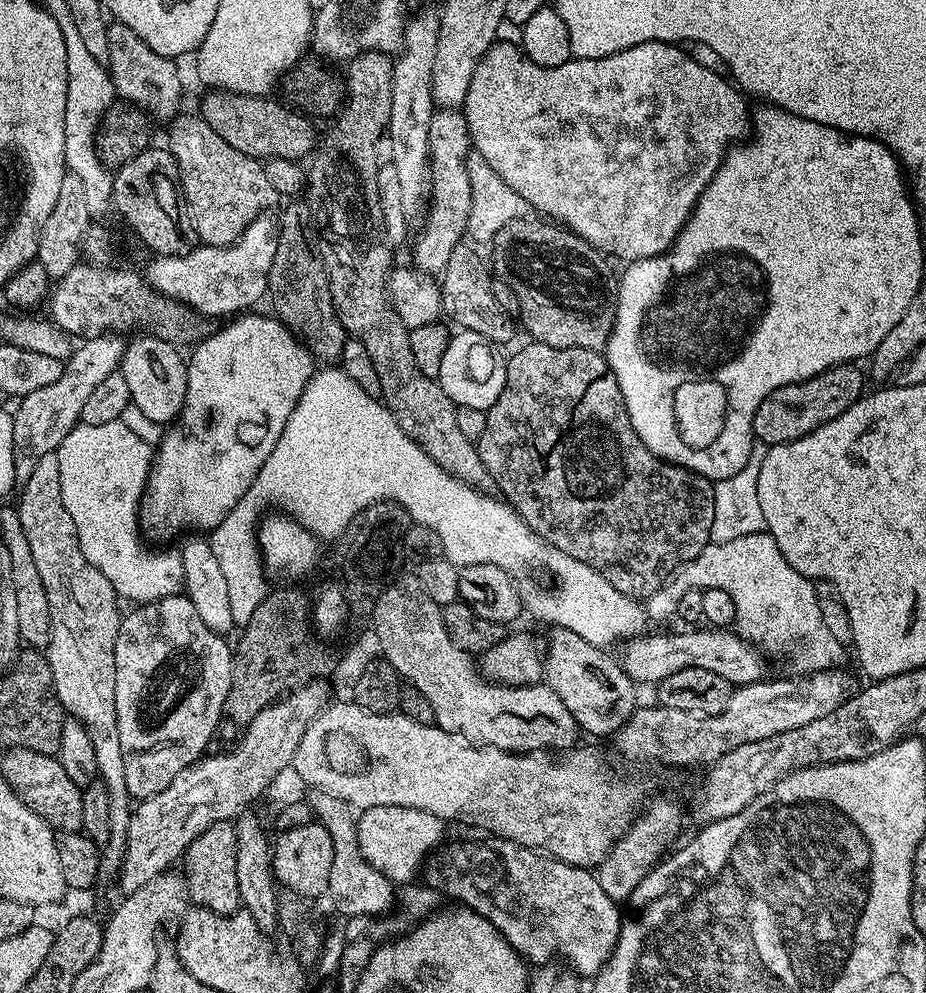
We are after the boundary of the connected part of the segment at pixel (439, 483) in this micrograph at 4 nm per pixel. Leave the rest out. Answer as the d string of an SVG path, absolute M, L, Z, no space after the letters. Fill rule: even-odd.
M320 366L313 371L312 376L306 382L306 386L302 390L302 394L298 398L298 402L294 406L294 410L290 414L290 418L286 422L286 426L282 430L282 438L278 438L278 446L274 446L274 450L270 450L270 458L266 458L266 462L262 466L262 470L258 470L258 474L254 478L254 482L250 486L250 490L246 490L246 494L234 506L234 510L230 510L230 514L226 514L226 518L222 518L222 522L217 528L211 529L210 543L214 550L214 558L218 558L218 567L222 569L222 575L226 577L226 587L230 589L230 611L234 614L234 622L237 626L246 625L250 622L251 615L254 610L258 609L258 604L262 603L265 596L270 592L264 570L264 562L260 559L260 549L258 547L258 521L269 511L268 508L273 504L273 509L279 510L283 515L291 516L296 523L301 524L313 536L319 538L321 541L329 540L335 541L354 521L356 515L364 512L371 504L379 504L381 502L388 502L404 509L407 519L409 521L421 524L425 529L431 532L431 535L439 543L439 551L442 553L443 559L448 560L456 565L457 569L465 568L466 566L474 566L475 564L493 564L494 566L502 566L502 570L513 574L519 572L528 572L531 568L545 568L546 571L552 572L554 579L560 583L560 588L556 588L553 592L547 592L544 588L532 588L529 592L525 591L522 596L522 604L525 609L528 608L540 620L545 620L548 626L555 626L557 628L565 628L566 630L574 630L574 634L586 638L586 642L590 642L594 646L604 648L605 646L612 646L619 636L626 636L625 638L636 638L645 631L644 620L646 621L646 608L639 599L622 594L618 590L614 590L614 586L610 586L610 582L606 582L606 578L602 578L602 574L598 574L590 566L586 566L586 562L578 562L574 558L570 558L562 550L553 548L551 544L547 544L540 536L528 529L528 523L520 517L515 508L501 499L494 500L487 491L473 488L471 484L462 482L458 478L454 478L446 470L442 470L442 466L438 466L438 462L434 462L428 457L418 445L405 434L398 426L398 422L392 417L392 411L384 407L383 403L377 397L366 394L366 390L362 390L362 386L358 386L358 382L354 382L354 378L350 378L350 374L346 374L344 369L339 366Z

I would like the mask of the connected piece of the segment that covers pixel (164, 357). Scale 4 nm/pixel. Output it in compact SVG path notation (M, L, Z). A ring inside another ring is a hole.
M139 336L142 337L127 343L118 371L126 378L126 386L130 386L131 407L137 408L152 424L171 425L180 415L186 398L188 366L185 353L180 353L183 351L177 345L159 336Z

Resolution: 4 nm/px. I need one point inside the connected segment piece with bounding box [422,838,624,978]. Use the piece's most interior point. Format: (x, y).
(544, 907)

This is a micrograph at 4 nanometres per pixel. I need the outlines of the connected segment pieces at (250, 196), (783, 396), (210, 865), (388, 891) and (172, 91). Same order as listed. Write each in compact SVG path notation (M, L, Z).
M199 114L184 115L177 115L167 125L166 147L180 171L182 200L188 205L192 225L196 227L196 239L209 248L234 244L250 222L267 213L272 203L277 203L276 191L270 186L261 161L242 154L242 150L234 150L226 138L210 130Z
M852 362L836 364L816 376L774 390L774 394L766 397L754 414L753 437L769 446L789 444L838 418L838 414L850 410L853 402L860 399L865 391L864 376L856 368L859 367Z
M233 821L214 822L188 848L182 857L183 875L188 881L188 899L195 907L205 908L219 916L232 916L241 911L238 890L238 842Z
M319 798L311 801L312 811L315 819L330 834L330 842L334 846L334 862L330 866L330 886L326 893L327 899L332 899L332 904L341 912L342 917L351 918L356 915L368 915L374 917L383 917L388 907L392 908L394 904L394 885L387 876L378 871L374 866L362 858L362 850L358 846L358 830L356 829L357 813L347 800L338 800L335 798Z
M109 23L107 63L110 65L112 85L116 87L119 99L137 104L157 121L171 121L181 111L180 95L184 88L180 85L180 68L176 65L179 63L171 56L154 54L154 50L150 50L150 46L146 46L146 42L142 42L142 38L138 38L138 34L130 30L130 26Z

